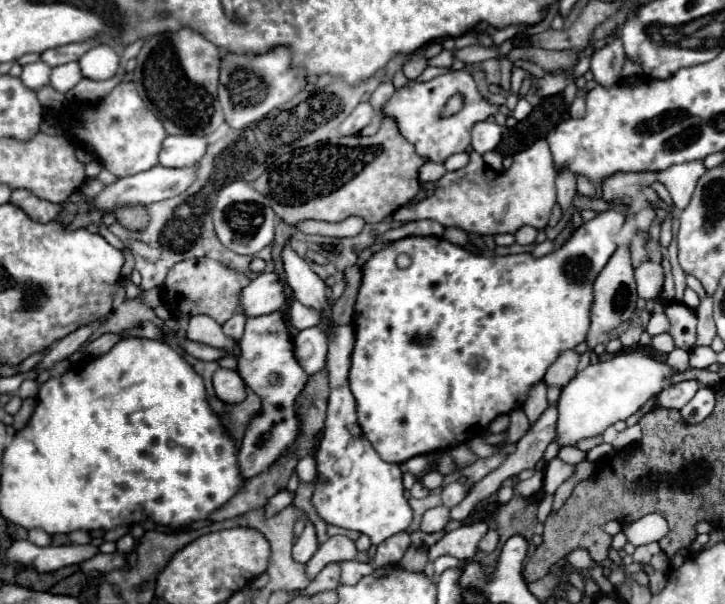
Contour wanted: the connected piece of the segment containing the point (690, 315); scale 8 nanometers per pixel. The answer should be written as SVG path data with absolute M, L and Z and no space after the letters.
M665 301L663 311L669 319L667 333L673 337L675 347L691 351L697 341L697 315L695 315L695 311L679 301L669 301L669 303Z

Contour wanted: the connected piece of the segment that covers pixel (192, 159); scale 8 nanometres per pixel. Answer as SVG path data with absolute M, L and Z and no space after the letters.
M167 135L161 153L159 153L159 165L171 167L171 169L181 169L195 165L207 149L207 137L177 137L177 135Z

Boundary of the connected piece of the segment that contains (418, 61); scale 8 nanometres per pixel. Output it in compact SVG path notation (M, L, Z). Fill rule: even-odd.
M419 53L417 55L413 55L407 63L405 63L405 67L403 67L403 73L411 79L411 81L415 81L421 73L423 73L423 69L427 67L427 59L425 57L421 57Z

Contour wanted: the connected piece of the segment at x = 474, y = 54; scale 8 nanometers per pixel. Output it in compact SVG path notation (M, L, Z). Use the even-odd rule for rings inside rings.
M471 45L471 47L465 47L465 49L457 49L455 51L455 57L463 63L481 63L485 59L491 59L491 57L497 57L497 49L487 49L487 47L481 47L481 45Z

